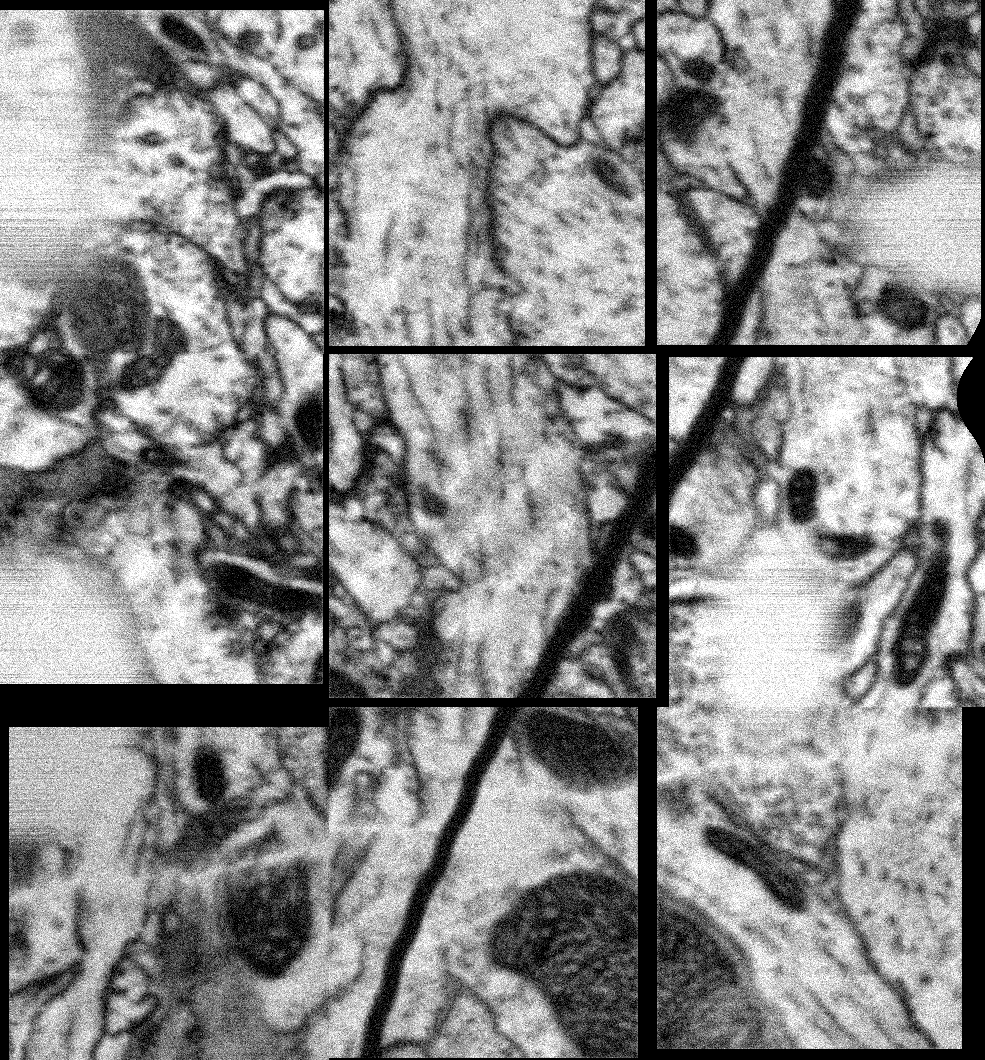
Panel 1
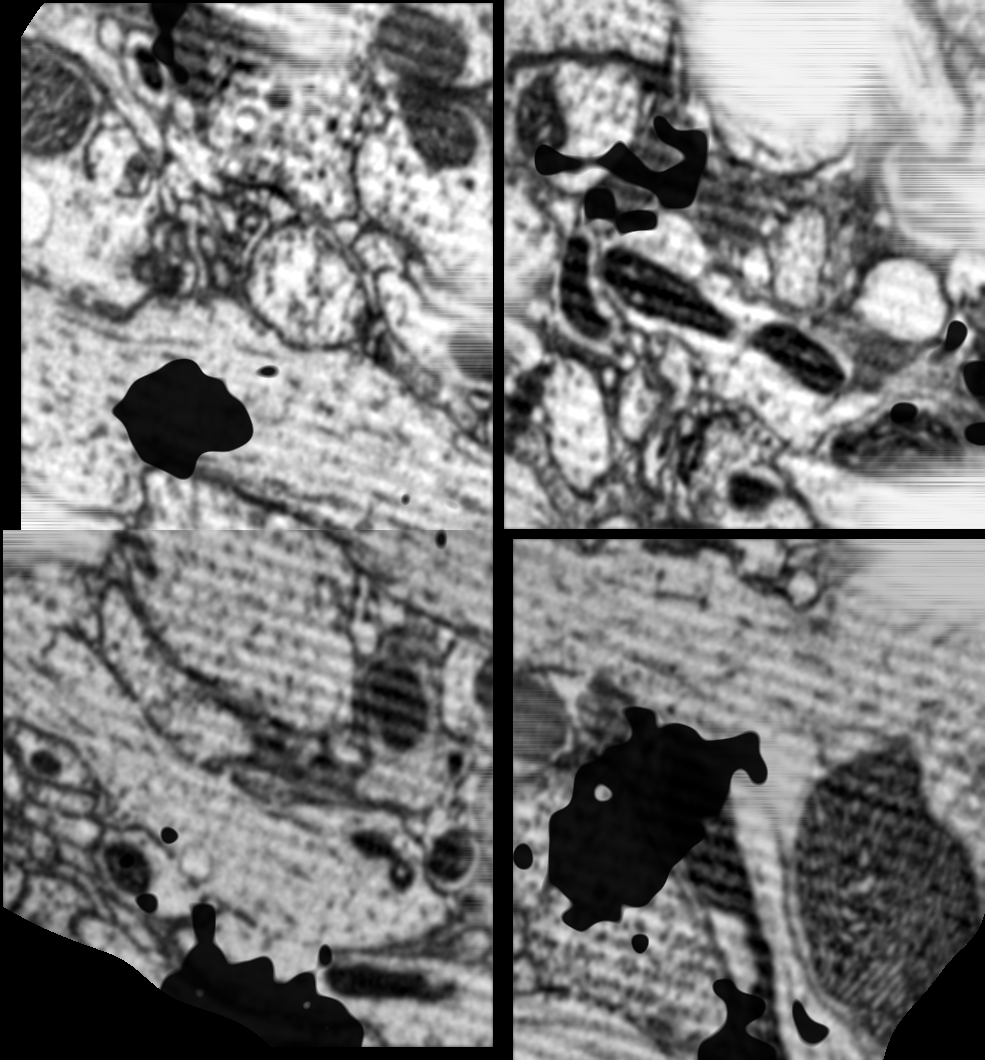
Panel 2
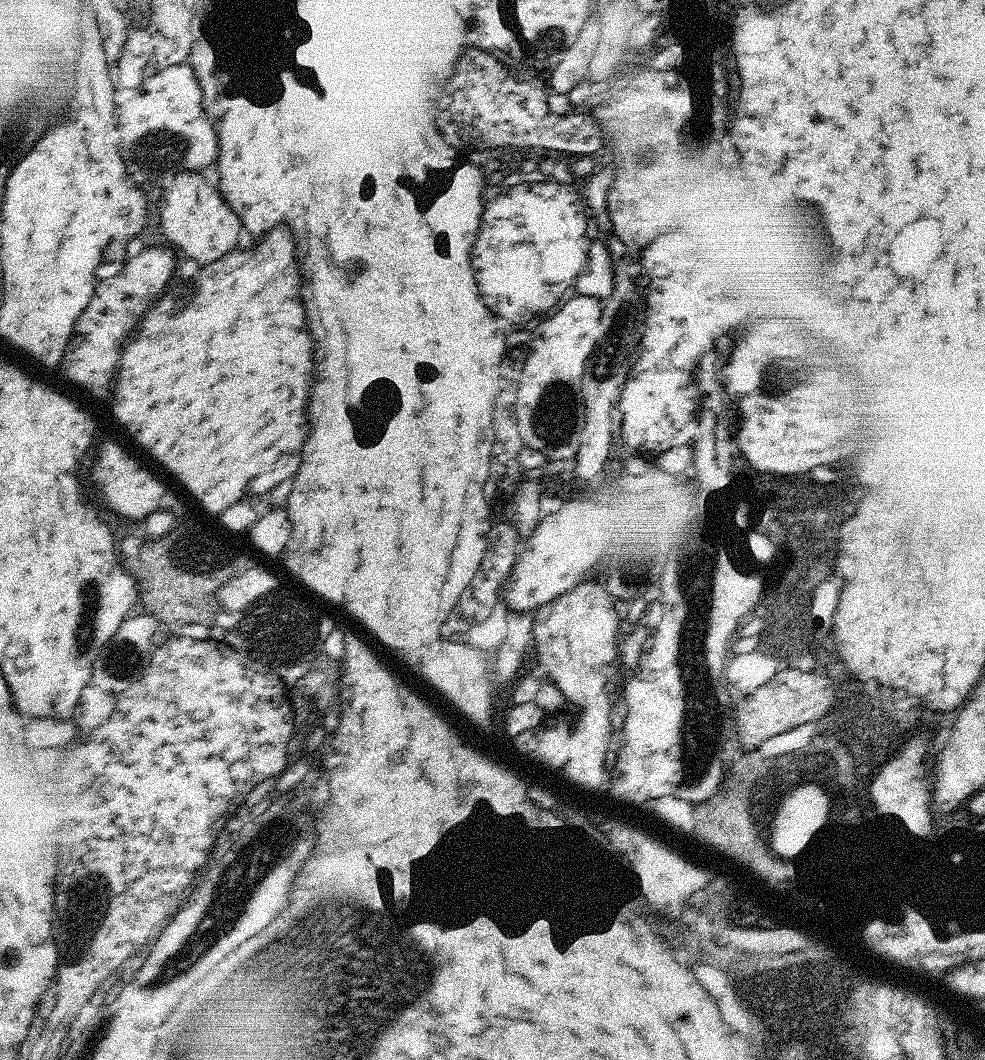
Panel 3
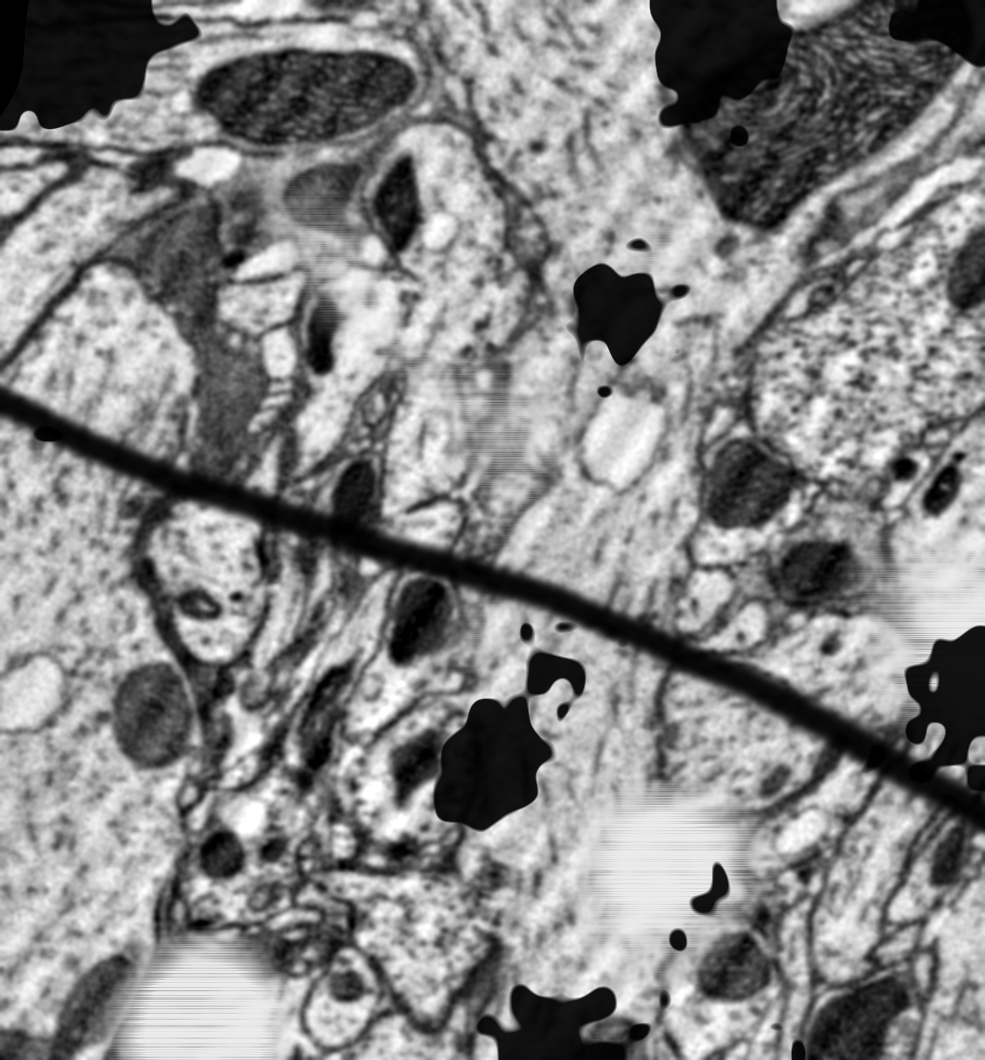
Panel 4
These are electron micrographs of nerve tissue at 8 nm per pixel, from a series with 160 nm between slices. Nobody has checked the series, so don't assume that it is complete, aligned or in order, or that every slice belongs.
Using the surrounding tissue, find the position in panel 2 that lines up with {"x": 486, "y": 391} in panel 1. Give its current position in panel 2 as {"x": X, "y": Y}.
{"x": 400, "y": 490}

